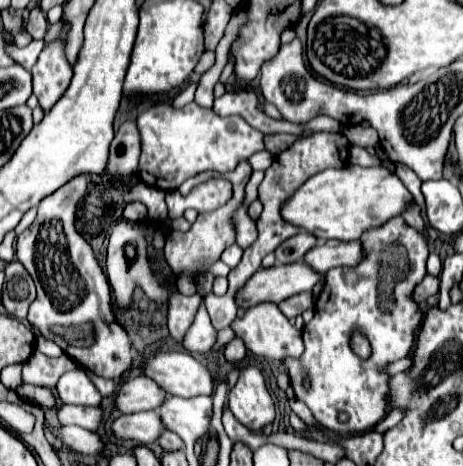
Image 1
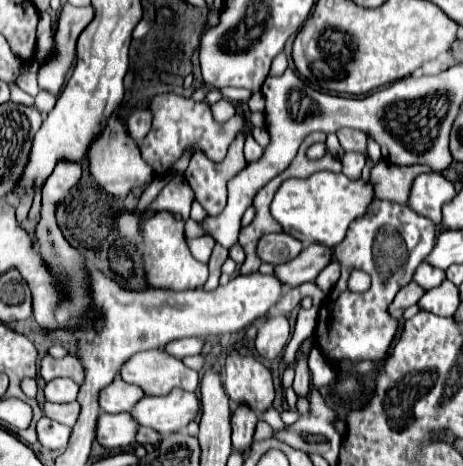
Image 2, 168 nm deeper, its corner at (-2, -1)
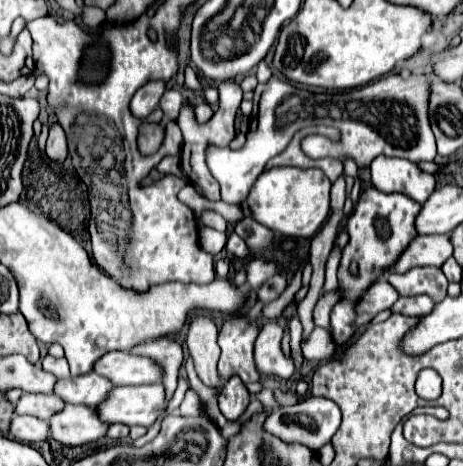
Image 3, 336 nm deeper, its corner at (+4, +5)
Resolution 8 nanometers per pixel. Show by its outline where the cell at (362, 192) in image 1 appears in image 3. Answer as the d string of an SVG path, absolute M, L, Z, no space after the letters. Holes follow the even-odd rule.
M273 167L259 175L247 201L243 203L245 217L253 217L261 225L273 229L281 237L311 239L325 225L331 213L329 201L331 181L321 169L299 169L299 167Z

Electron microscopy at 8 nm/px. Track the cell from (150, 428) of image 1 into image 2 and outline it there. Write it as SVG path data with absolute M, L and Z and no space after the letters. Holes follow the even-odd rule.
M101 413L97 419L97 429L95 429L95 439L103 447L127 447L135 443L135 431L137 423L131 419L129 413Z

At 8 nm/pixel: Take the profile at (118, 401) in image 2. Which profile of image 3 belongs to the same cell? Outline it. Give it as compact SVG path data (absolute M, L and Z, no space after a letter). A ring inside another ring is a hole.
M87 373L83 377L59 379L55 385L55 395L59 395L65 403L97 407L109 395L109 389L113 389L113 383L107 377Z

